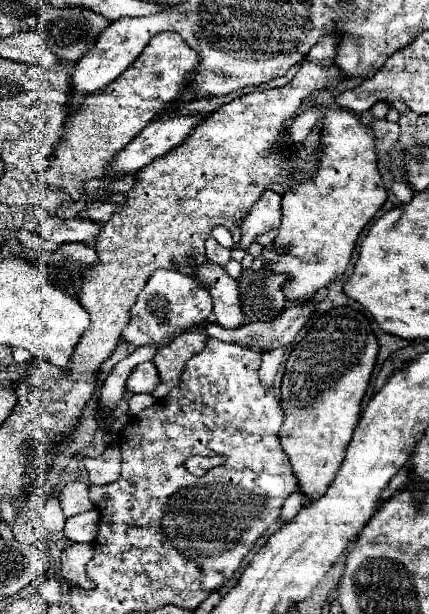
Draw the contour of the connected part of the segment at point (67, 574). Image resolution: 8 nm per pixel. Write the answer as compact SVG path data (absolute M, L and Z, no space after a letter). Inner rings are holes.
M71 544L61 552L61 578L67 586L77 586L88 590L94 587L85 576L85 564L91 560L93 548L91 544Z

